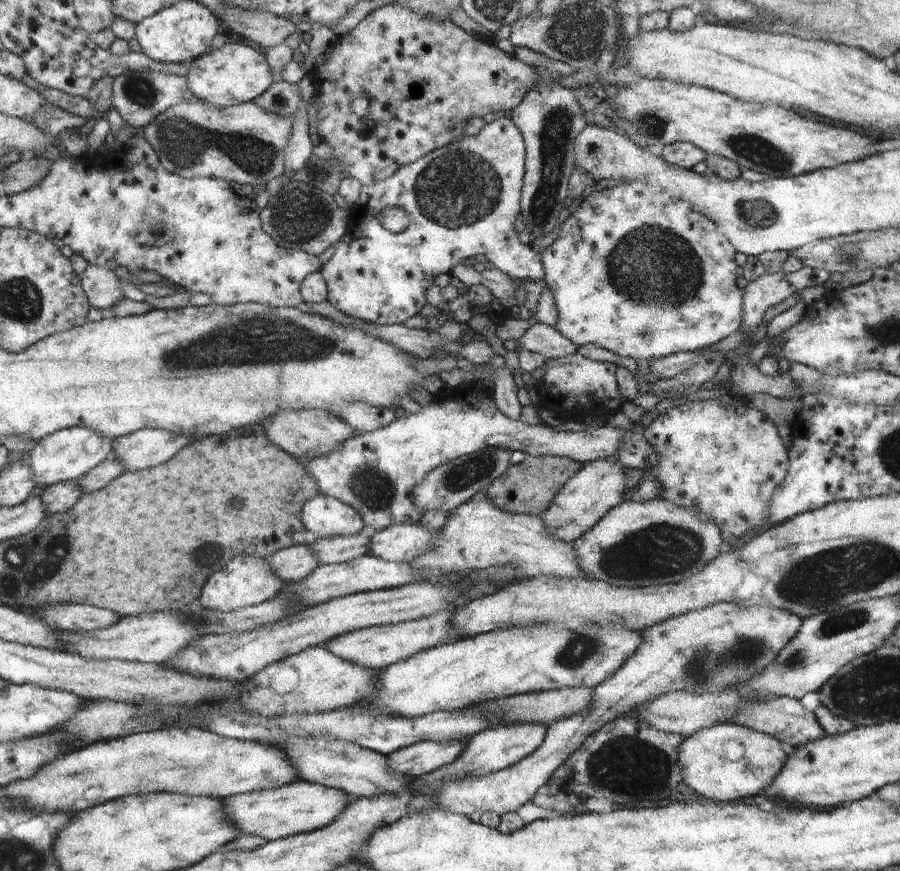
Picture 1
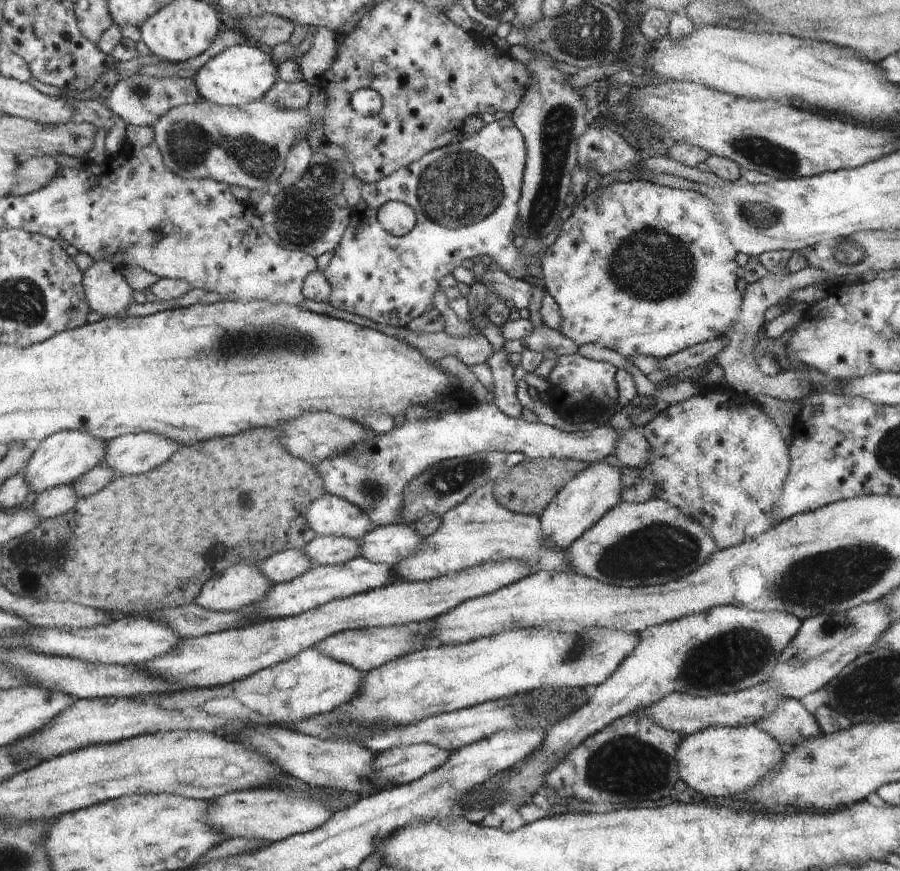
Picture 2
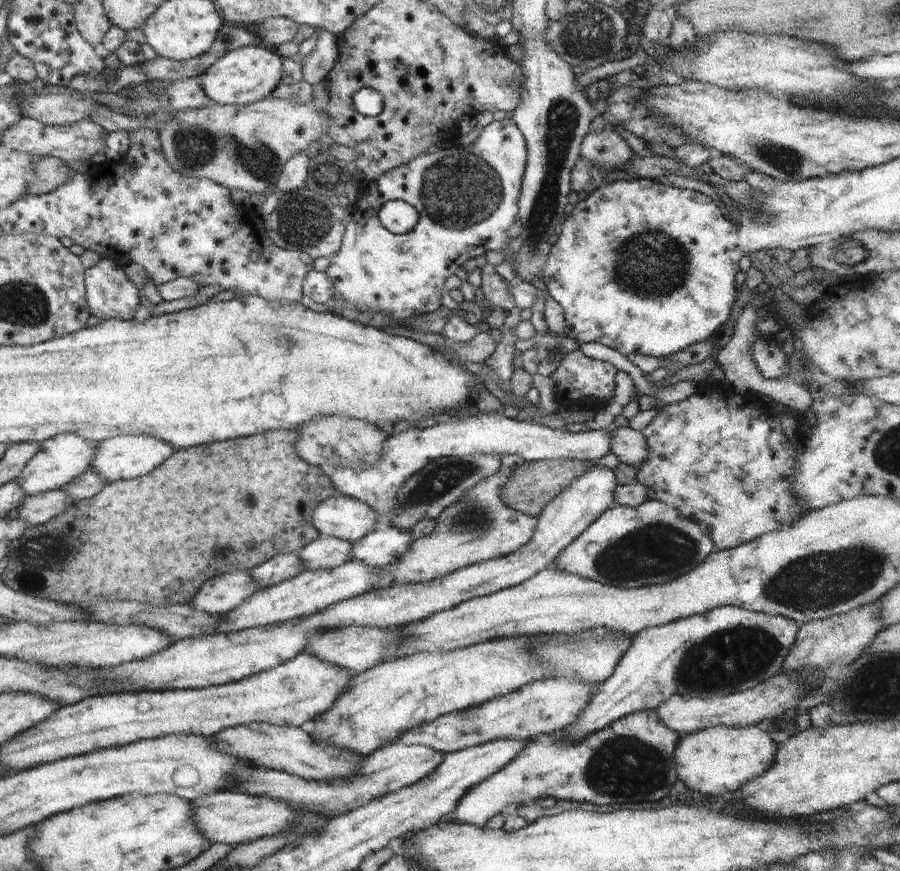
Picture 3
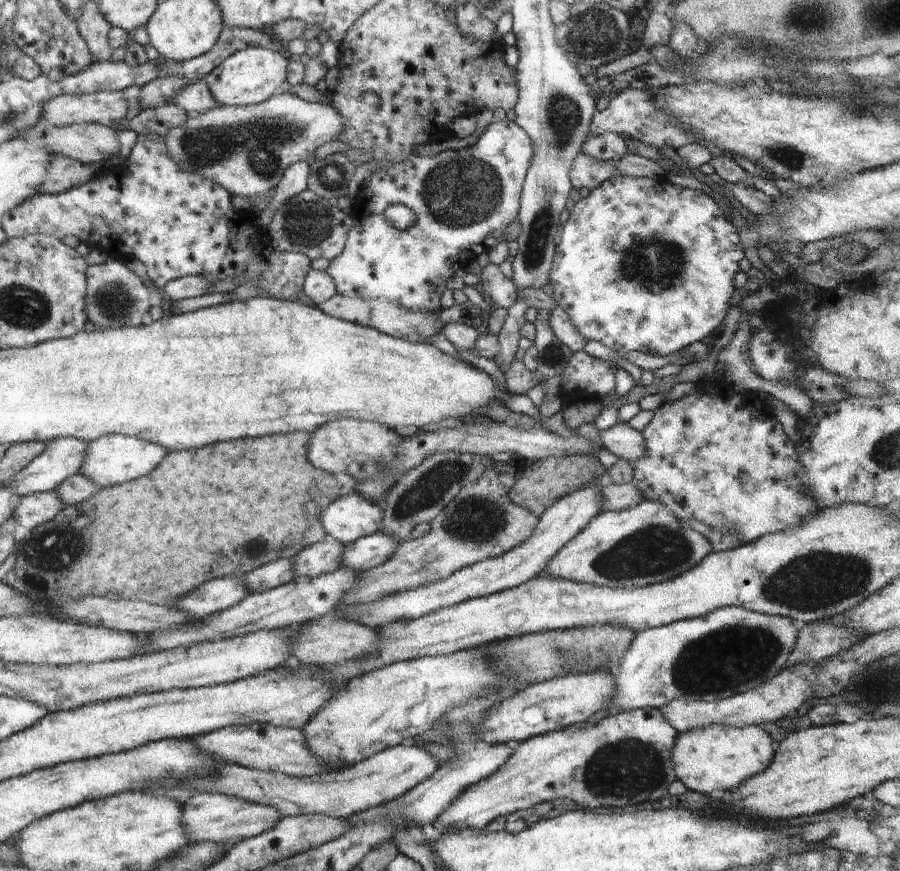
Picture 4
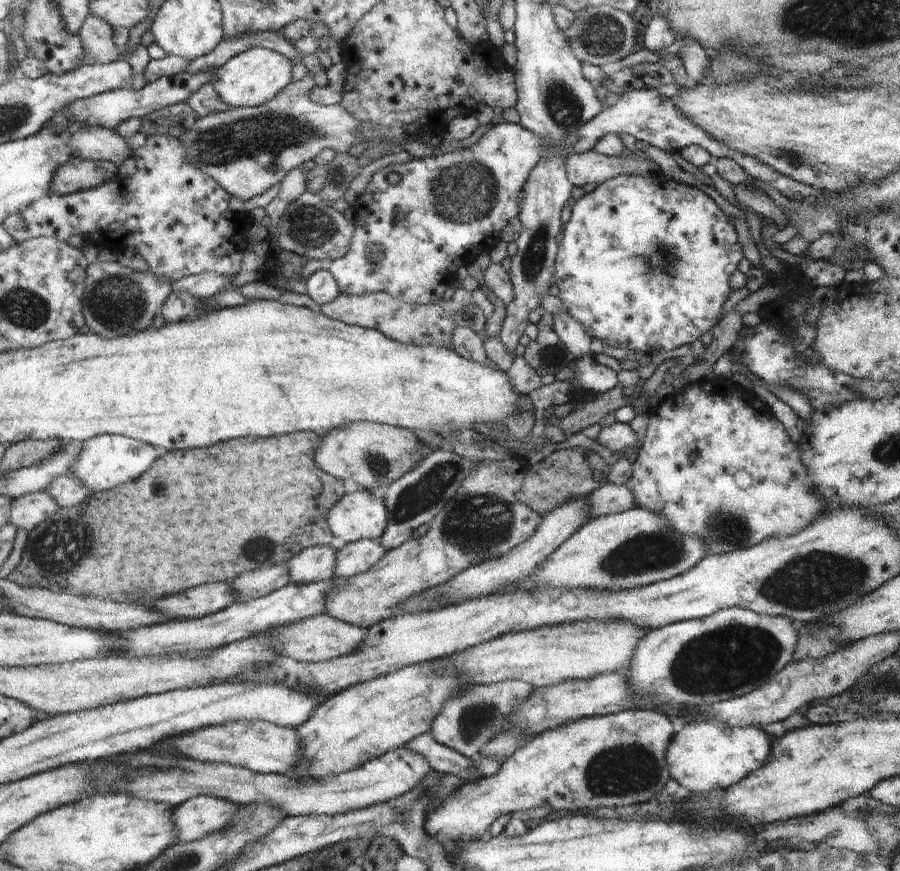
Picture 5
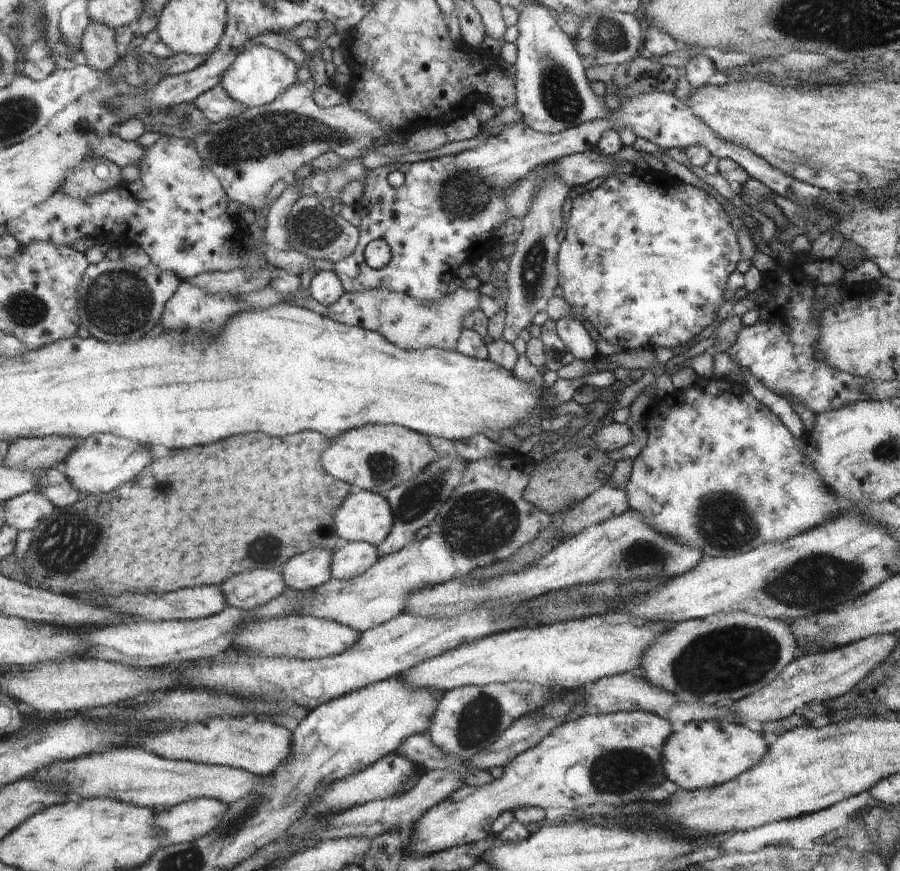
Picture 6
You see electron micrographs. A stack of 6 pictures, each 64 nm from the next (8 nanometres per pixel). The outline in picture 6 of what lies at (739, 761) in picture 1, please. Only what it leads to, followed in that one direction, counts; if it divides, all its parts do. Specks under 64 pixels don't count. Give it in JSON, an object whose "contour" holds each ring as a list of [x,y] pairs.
{"contour":[[[725,720],[692,721],[675,727],[663,748],[667,778],[680,789],[690,791],[724,784],[762,762],[767,754],[768,742],[762,734]]]}

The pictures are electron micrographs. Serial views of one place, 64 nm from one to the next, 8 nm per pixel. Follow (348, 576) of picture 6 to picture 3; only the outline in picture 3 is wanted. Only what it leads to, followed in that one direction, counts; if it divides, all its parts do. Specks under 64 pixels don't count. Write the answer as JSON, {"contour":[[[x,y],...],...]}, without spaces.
{"contour":[[[387,525],[356,542],[351,559],[372,565],[372,568],[386,567],[404,556],[413,542],[411,532],[402,532],[399,528]]]}

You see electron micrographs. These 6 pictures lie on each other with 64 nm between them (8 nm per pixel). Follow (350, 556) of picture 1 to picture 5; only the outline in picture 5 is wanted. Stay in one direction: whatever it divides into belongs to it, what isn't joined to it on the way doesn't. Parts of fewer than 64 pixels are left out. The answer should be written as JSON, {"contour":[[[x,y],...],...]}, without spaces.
{"contour":[[[331,545],[308,547],[286,563],[290,573],[290,582],[310,584],[326,582],[335,576],[338,563],[338,550]]]}

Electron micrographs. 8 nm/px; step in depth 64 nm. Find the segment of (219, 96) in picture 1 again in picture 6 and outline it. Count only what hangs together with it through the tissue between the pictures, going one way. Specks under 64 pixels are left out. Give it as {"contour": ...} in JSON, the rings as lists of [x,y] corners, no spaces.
{"contour":[[[264,44],[253,45],[248,50],[246,49],[238,56],[236,62],[232,64],[232,68],[224,74],[223,86],[232,94],[232,98],[246,107],[261,107],[265,104],[270,104],[278,99],[288,87],[294,86],[296,80],[296,64],[292,59],[288,58],[285,54],[280,54],[280,51],[270,48]]]}

